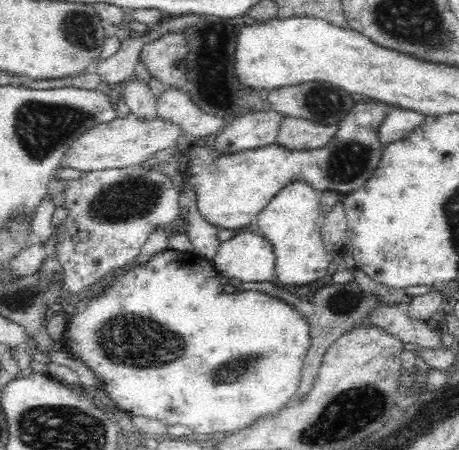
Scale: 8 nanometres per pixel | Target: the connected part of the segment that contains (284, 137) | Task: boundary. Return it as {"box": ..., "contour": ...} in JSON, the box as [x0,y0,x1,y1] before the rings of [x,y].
{"box":[274,116,336,150],"contour":[[[283,116],[278,121],[274,144],[288,150],[311,150],[325,147],[333,137],[336,125],[317,125],[305,119]]]}

